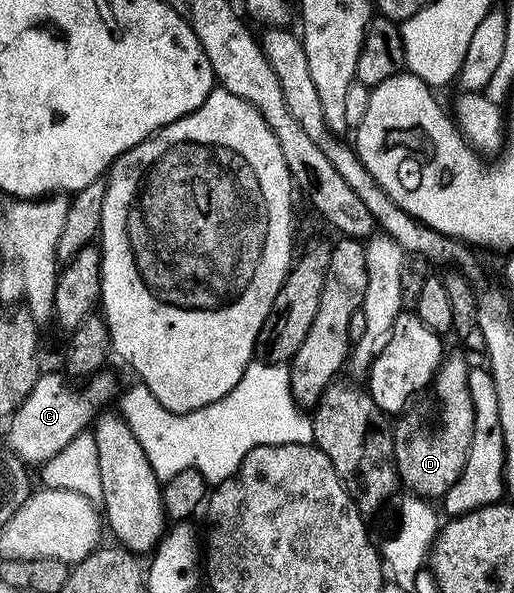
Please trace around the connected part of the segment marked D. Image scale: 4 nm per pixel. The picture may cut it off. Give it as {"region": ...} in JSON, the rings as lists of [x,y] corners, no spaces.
{"region":[[[446,353],[431,383],[434,396],[445,402],[439,406],[441,426],[437,426],[432,411],[408,411],[392,427],[395,466],[400,485],[404,489],[406,486],[406,491],[426,500],[444,499],[445,493],[459,480],[471,449],[472,433],[475,431],[475,408],[468,388],[471,366],[469,362],[465,363],[466,355],[461,354]]]}

